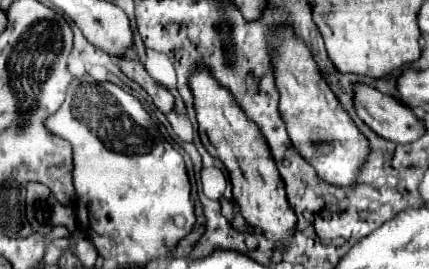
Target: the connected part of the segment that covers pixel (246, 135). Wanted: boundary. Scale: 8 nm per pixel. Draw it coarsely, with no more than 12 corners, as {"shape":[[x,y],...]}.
{"shape":[[206,68],[188,82],[208,154],[266,238],[296,214],[260,128]]}

